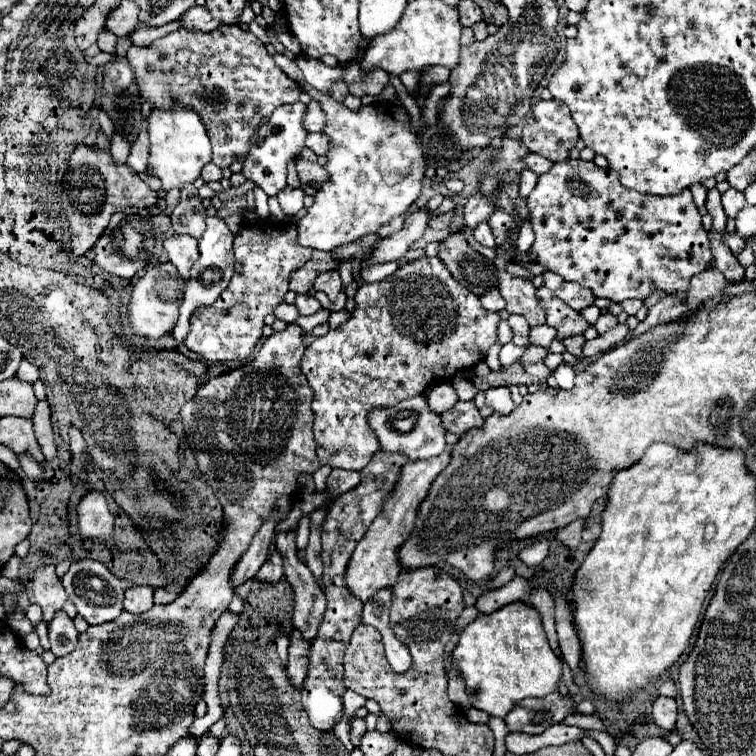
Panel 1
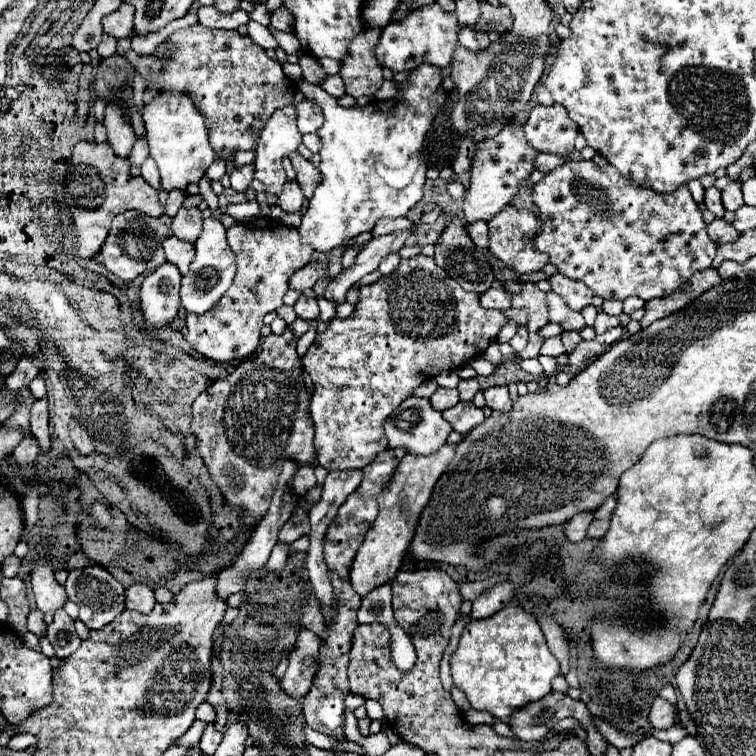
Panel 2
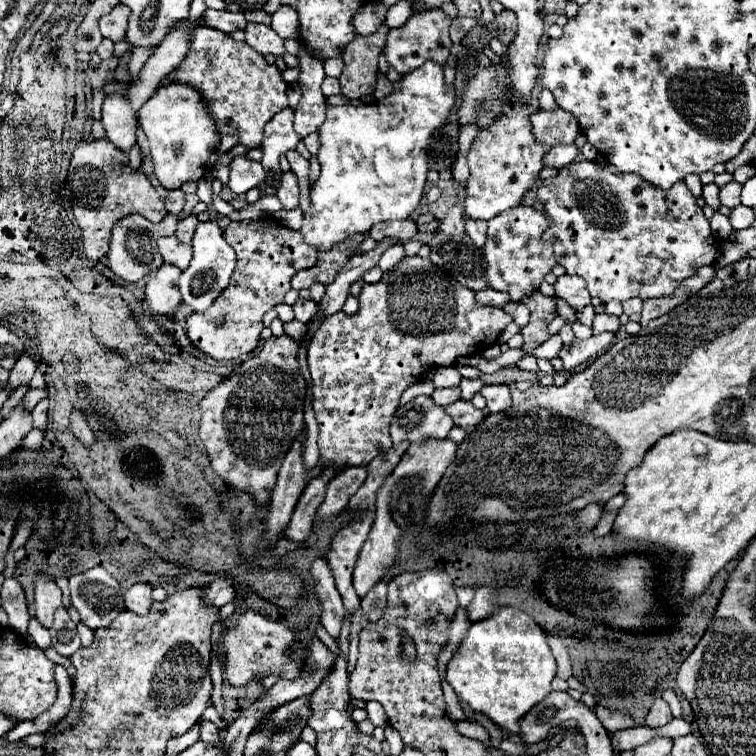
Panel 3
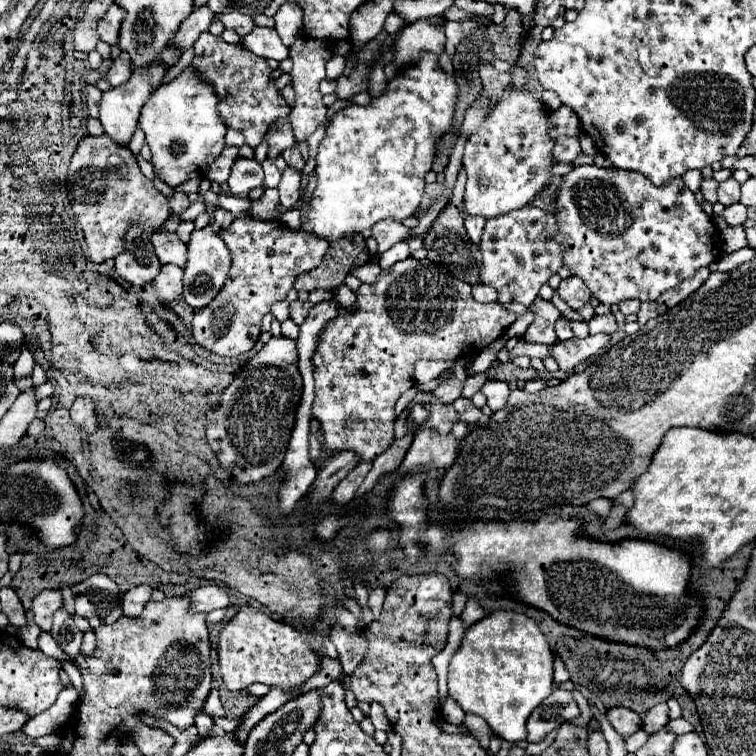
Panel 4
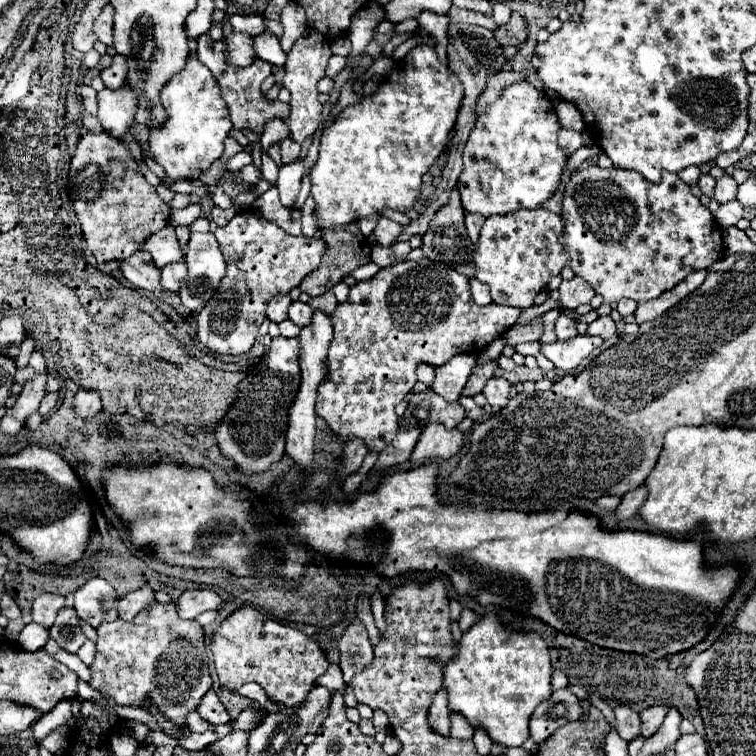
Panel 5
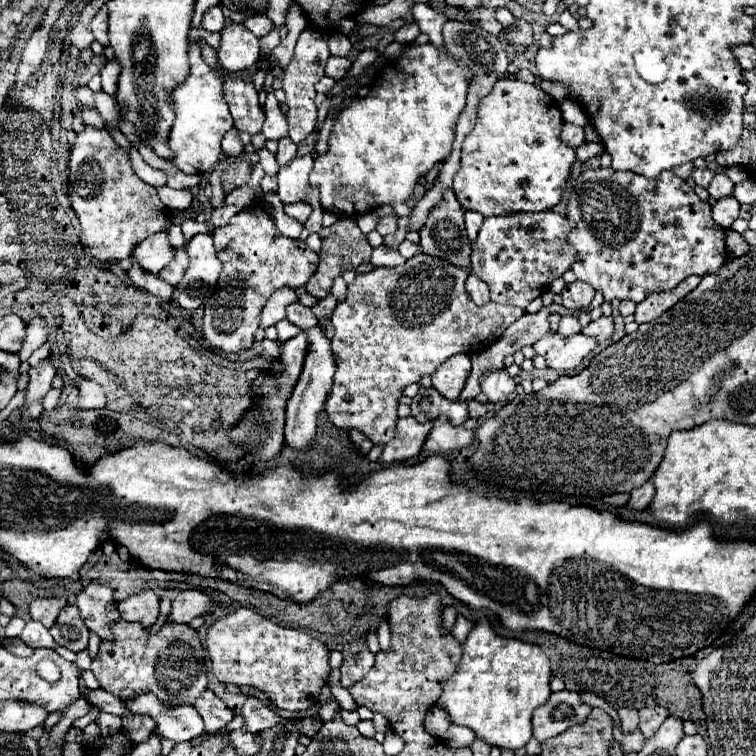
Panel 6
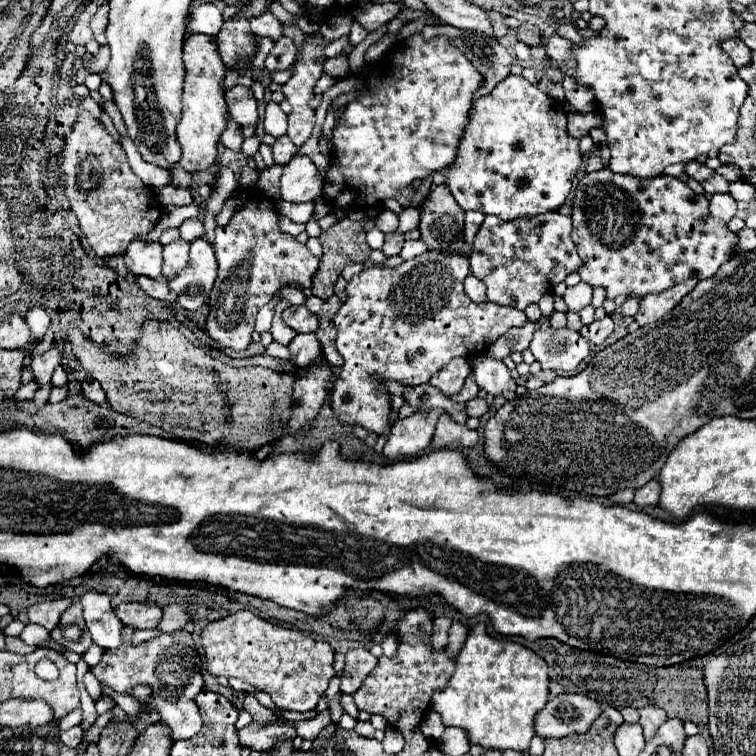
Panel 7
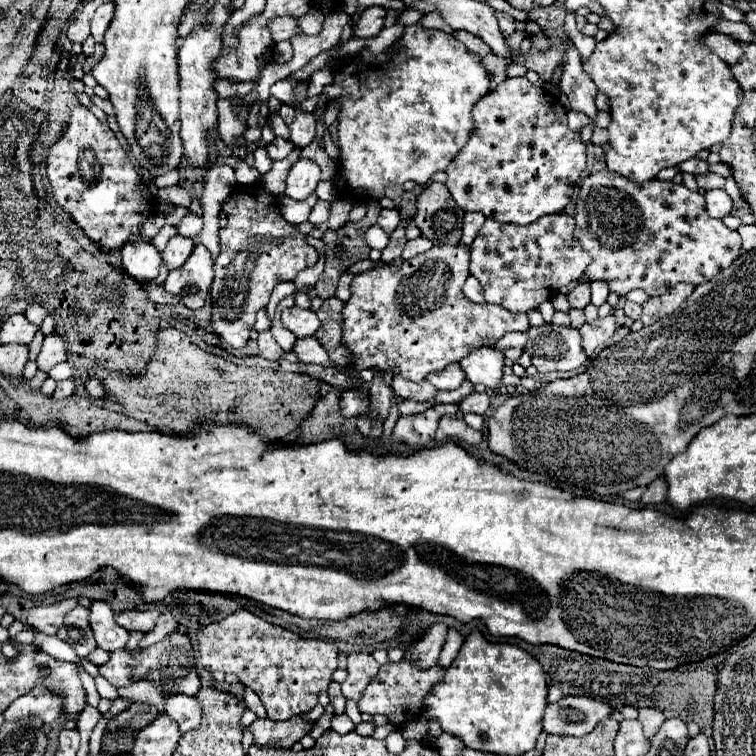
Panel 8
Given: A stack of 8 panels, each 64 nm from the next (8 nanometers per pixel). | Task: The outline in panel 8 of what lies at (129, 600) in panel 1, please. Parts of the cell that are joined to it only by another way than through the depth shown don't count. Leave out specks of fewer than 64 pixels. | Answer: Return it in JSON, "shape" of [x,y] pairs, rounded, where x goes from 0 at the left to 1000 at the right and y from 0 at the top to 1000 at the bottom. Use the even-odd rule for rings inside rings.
{"shape":[[[206,804],[201,807],[169,807],[169,810],[161,810],[161,812],[153,812],[153,825],[167,831],[169,836],[198,836],[204,831],[204,823],[206,817],[212,815],[212,810]]]}

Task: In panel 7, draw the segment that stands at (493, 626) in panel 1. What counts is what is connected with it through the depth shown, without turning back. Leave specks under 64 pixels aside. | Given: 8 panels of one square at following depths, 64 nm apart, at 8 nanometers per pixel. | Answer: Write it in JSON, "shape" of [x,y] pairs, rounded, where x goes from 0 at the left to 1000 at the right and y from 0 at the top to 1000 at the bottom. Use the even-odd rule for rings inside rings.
{"shape":[[[632,825],[619,839],[603,884],[587,913],[577,913],[569,937],[585,947],[587,960],[616,966],[622,984],[643,992],[696,995],[706,976],[706,947],[725,926],[725,878],[704,860],[643,839],[643,828]]]}

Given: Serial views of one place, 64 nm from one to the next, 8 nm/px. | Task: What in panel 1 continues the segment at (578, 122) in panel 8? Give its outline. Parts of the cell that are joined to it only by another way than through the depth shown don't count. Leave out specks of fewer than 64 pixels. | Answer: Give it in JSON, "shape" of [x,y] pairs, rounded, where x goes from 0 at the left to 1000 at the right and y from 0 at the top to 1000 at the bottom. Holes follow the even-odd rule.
{"shape":[[[698,204],[698,206],[696,206],[696,217],[698,217],[698,222],[706,225],[709,230],[720,230],[720,228],[725,228],[725,225],[730,222],[733,214],[728,214],[725,209],[720,209],[720,206],[714,206],[714,204]]]}

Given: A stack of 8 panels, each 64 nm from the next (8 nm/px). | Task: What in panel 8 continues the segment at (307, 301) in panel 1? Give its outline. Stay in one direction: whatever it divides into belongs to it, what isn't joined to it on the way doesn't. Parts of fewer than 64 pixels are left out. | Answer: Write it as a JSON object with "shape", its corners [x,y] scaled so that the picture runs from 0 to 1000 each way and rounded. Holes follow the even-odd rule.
{"shape":[[[386,405],[373,413],[373,431],[378,431],[378,437],[384,437],[392,447],[407,447],[418,442],[418,437],[423,434],[423,423],[418,413]]]}

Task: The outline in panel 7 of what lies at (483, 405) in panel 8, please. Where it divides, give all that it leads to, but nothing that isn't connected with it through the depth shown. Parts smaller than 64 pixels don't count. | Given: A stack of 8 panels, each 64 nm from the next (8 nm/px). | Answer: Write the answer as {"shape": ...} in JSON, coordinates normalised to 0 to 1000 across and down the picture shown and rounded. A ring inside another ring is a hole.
{"shape":[[[627,526],[627,529],[619,529],[616,532],[616,548],[619,550],[640,550],[646,545],[646,532],[640,526]]]}

